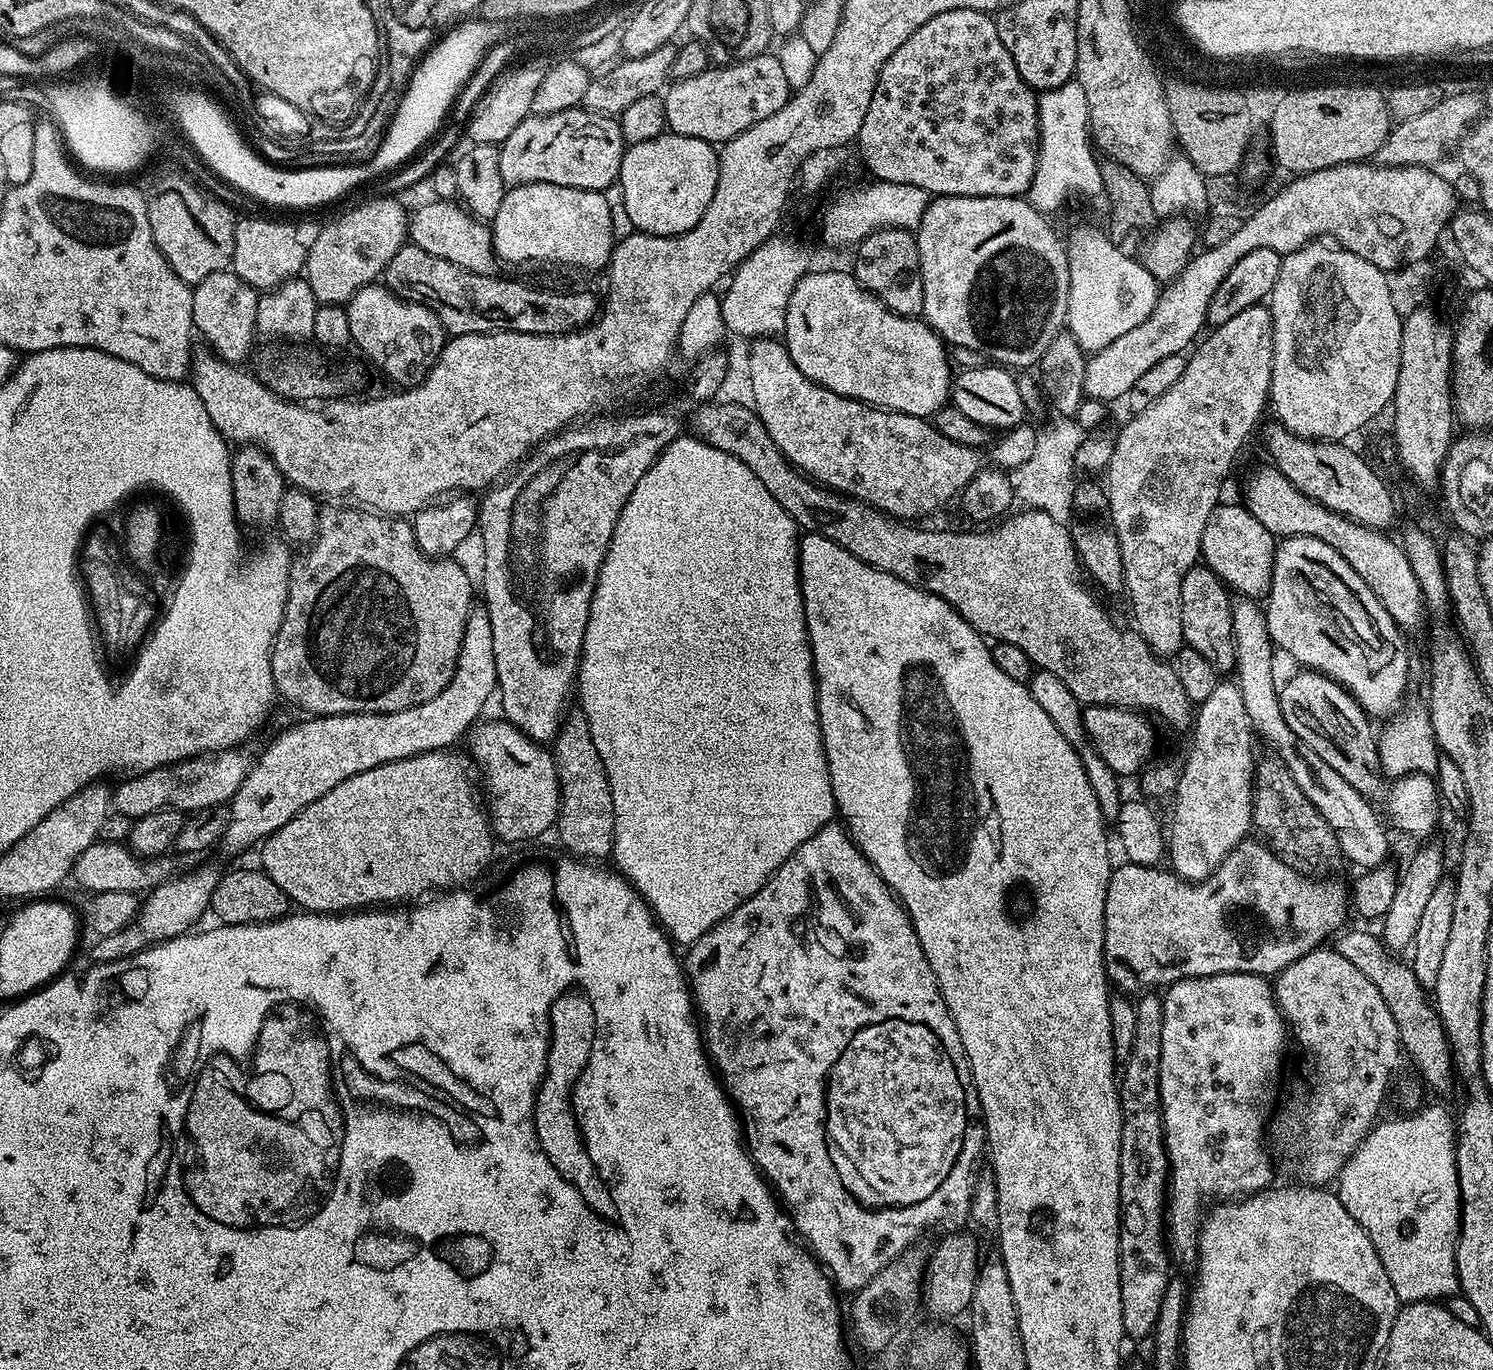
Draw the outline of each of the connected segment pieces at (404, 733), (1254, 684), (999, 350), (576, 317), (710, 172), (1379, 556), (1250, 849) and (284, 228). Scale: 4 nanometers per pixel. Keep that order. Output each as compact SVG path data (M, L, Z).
M474 606L466 618L466 630L462 636L462 650L458 652L458 662L450 682L430 702L410 706L397 712L347 712L341 716L312 716L304 718L301 724L280 733L249 767L242 786L232 795L228 808L229 822L218 843L219 850L236 856L247 848L255 849L264 837L277 832L290 818L294 818L303 808L310 806L322 794L334 790L338 782L346 782L362 770L370 770L379 764L389 764L402 758L417 756L423 752L439 752L451 749L465 739L466 733L481 719L480 711L488 704L488 699L497 695L496 679L498 666L494 666L494 630L490 627L490 614L483 606Z
M1237 595L1232 602L1232 629L1234 630L1234 642L1236 643L1234 681L1241 690L1252 731L1259 739L1261 736L1276 751L1273 753L1286 766L1288 776L1294 778L1294 782L1298 782L1298 790L1302 790L1302 794L1306 794L1306 798L1310 798L1314 810L1318 810L1318 814L1322 814L1322 818L1326 818L1326 822L1336 835L1339 853L1345 856L1350 863L1357 864L1357 869L1376 868L1379 864L1385 863L1389 857L1388 836L1384 833L1384 828L1375 810L1372 809L1373 801L1369 797L1363 796L1358 790L1354 790L1354 786L1350 786L1350 782L1346 782L1346 778L1342 778L1342 774L1338 774L1338 770L1326 766L1326 762L1322 762L1322 758L1318 758L1318 754L1314 754L1314 750L1310 750L1310 746L1302 744L1294 734L1294 730L1290 730L1290 726L1282 714L1278 680L1276 684L1276 676L1272 673L1274 645L1268 633L1268 618L1265 609L1261 605L1259 608L1256 604L1259 603L1253 597L1241 595Z
M1024 196L929 199L920 227L914 232L922 274L922 316L945 345L965 348L968 352L985 352L992 359L989 361L1009 370L1028 370L1031 364L1039 365L1046 346L1065 327L1070 294L1068 250L1048 220L1051 219Z
M411 242L405 243L404 247L398 250L398 254L394 254L394 258L390 258L388 267L384 270L382 280L386 287L395 296L399 296L401 300L407 300L410 304L426 306L440 319L440 324L444 327L445 333L452 336L474 334L475 332L525 332L526 334L538 334L539 336L565 336L568 332L579 332L581 329L587 328L598 315L598 300L596 304L595 298L588 292L543 292L540 288L527 288L526 285L519 284L516 280L503 280L500 274L491 276L474 274L473 272L468 272L462 266L454 266L454 262L450 262L446 258L434 258L430 254L426 254L426 250L422 250L418 245Z
M671 130L654 137L652 140L628 144L624 150L618 189L624 199L624 212L635 231L655 236L677 236L689 232L706 214L706 206L714 198L718 186L720 157L717 149L702 138L690 138Z
M1275 466L1267 467L1258 469L1244 488L1242 503L1250 510L1250 514L1254 514L1254 518L1258 518L1258 522L1262 522L1272 536L1309 536L1338 550L1338 554L1350 562L1354 574L1358 574L1358 578L1362 578L1362 582L1374 590L1374 598L1386 606L1386 614L1394 618L1396 627L1405 633L1414 631L1426 617L1426 609L1418 580L1414 578L1414 570L1410 567L1410 558L1406 558L1403 547L1397 541L1395 544L1387 531L1362 526L1314 502L1314 498L1302 494L1302 490L1295 488L1290 478L1283 476Z
M1252 839L1241 840L1240 845L1216 867L1215 872L1199 882L1183 880L1171 870L1160 872L1159 867L1147 868L1141 864L1117 863L1112 869L1112 877L1106 886L1106 914L1104 915L1104 958L1109 981L1116 982L1116 980L1122 979L1124 968L1138 983L1145 984L1148 987L1145 989L1148 990L1160 990L1169 984L1176 984L1180 980L1189 980L1195 976L1217 976L1231 972L1249 972L1255 976L1272 978L1286 966L1298 962L1298 958L1321 947L1327 941L1324 940L1327 936L1329 938L1335 937L1345 927L1344 919L1347 918L1348 912L1350 916L1350 896L1346 888L1343 888L1336 880L1311 880L1310 877L1303 876L1299 872L1299 870L1301 871L1299 867L1293 866L1283 856L1273 852L1267 843L1261 842L1259 839L1256 839L1257 841Z
M241 219L236 226L236 233L234 234L234 254L232 255L232 263L230 265L231 271L238 274L238 278L245 280L248 285L257 290L275 290L289 278L296 278L303 273L304 262L306 259L306 244L305 241L300 241L300 236L288 224L283 224L280 220L243 220Z

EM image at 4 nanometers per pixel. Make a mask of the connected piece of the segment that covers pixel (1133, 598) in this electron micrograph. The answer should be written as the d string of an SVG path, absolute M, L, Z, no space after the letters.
M1263 303L1252 304L1246 310L1234 314L1230 322L1217 324L1199 341L1198 347L1188 356L1186 370L1182 370L1182 378L1162 394L1146 410L1135 413L1132 421L1114 436L1113 453L1106 469L1108 476L1108 488L1106 484L1106 495L1108 497L1108 512L1112 515L1112 525L1118 534L1118 546L1122 550L1122 566L1124 567L1124 588L1128 592L1128 600L1132 603L1132 616L1136 619L1135 631L1139 632L1150 646L1155 656L1161 658L1175 657L1181 648L1185 647L1184 635L1182 634L1182 578L1191 568L1197 567L1201 559L1200 547L1202 546L1202 534L1206 530L1206 522L1210 522L1212 511L1221 503L1220 487L1232 468L1232 459L1240 452L1240 447L1248 440L1256 419L1264 412L1264 406L1269 403L1269 392L1271 390L1272 374L1272 320L1269 309Z

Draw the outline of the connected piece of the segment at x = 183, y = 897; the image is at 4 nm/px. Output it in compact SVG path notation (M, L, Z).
M214 865L196 868L185 876L173 875L171 880L159 884L143 897L136 919L127 924L118 934L99 937L92 948L92 960L97 964L109 964L115 960L125 960L161 940L185 935L197 927L196 919L209 911L212 895L218 886L222 872Z

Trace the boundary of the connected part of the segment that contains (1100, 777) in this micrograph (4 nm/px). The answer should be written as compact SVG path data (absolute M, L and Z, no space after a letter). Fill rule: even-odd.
M1039 670L1033 671L1032 679L1028 681L1027 686L1034 702L1038 702L1038 706L1042 706L1042 710L1046 710L1046 714L1050 714L1050 722L1054 722L1054 726L1058 726L1062 738L1066 738L1066 742L1070 742L1070 746L1079 751L1080 761L1086 770L1086 778L1090 778L1090 786L1094 786L1094 794L1098 798L1098 806L1102 810L1105 821L1115 821L1116 815L1120 813L1122 803L1121 781L1116 773L1110 770L1110 766L1106 766L1106 762L1102 760L1099 752L1089 744L1088 735L1084 729L1082 705L1076 701L1074 694L1070 694L1068 687L1062 683L1062 678L1057 678L1055 674Z

